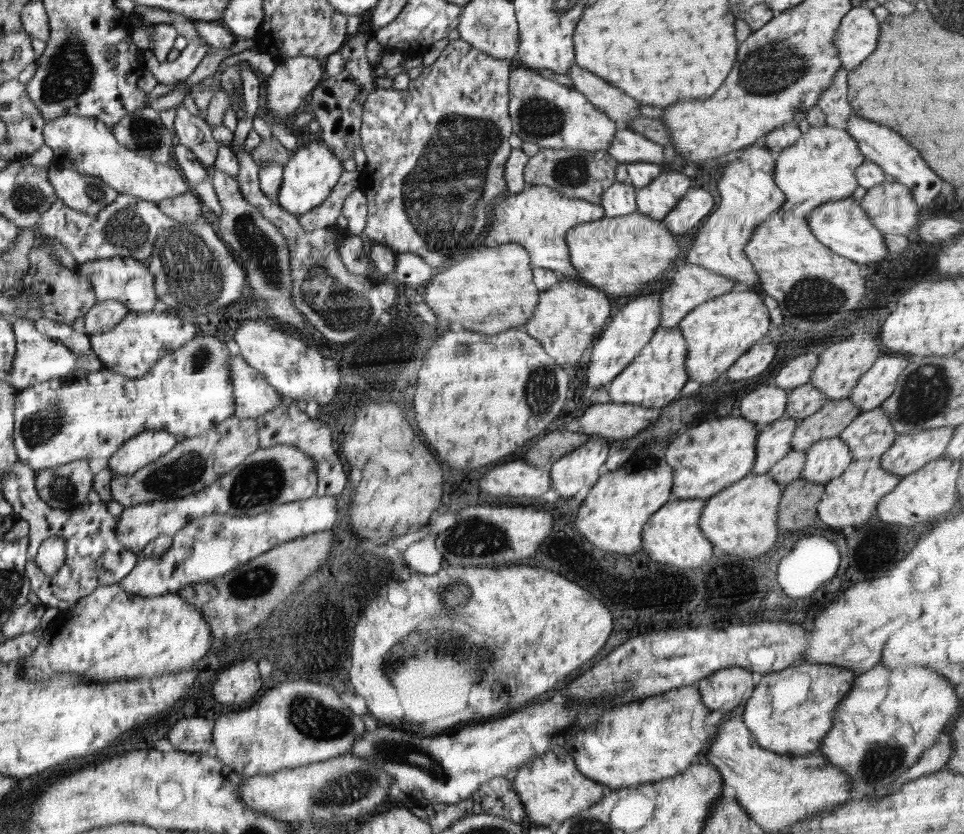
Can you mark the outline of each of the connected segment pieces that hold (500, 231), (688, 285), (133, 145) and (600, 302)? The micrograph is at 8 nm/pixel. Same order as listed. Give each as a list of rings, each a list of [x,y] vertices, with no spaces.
[[[529,185],[518,194],[506,192],[490,212],[487,232],[481,244],[486,247],[516,243],[526,249],[533,267],[562,272],[566,276],[578,276],[570,262],[566,233],[583,222],[592,222],[605,216],[601,204],[594,204],[581,198],[568,198],[546,185]]]
[[[686,261],[684,266],[676,268],[670,286],[664,289],[664,292],[661,294],[660,327],[676,327],[686,314],[694,310],[695,306],[700,306],[708,299],[716,298],[736,288],[739,288],[736,281],[727,279],[721,274],[716,274],[714,271],[709,271],[703,266],[698,266]]]
[[[151,107],[140,108],[122,118],[112,128],[118,142],[155,163],[174,164],[173,146],[176,136],[162,124],[159,112]]]
[[[581,280],[559,282],[548,290],[539,291],[538,304],[525,322],[523,330],[540,342],[558,365],[571,365],[580,362],[584,349],[605,329],[610,314],[612,308],[604,291]]]

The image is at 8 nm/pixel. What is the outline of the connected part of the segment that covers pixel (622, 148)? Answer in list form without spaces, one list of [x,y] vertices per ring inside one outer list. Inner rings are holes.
[[[619,128],[607,148],[620,163],[651,162],[659,164],[664,161],[662,146],[648,140],[643,134],[628,128]]]

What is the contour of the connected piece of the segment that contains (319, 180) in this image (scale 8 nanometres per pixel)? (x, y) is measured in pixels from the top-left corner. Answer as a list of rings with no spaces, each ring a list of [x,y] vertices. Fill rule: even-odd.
[[[323,140],[302,142],[283,166],[283,179],[278,189],[277,203],[282,210],[299,217],[326,200],[340,178],[342,169],[341,159],[335,156],[334,149],[329,148]]]

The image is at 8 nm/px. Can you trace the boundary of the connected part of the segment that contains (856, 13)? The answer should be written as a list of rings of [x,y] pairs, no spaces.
[[[864,5],[852,8],[839,22],[834,45],[839,52],[841,66],[847,72],[866,60],[878,44],[879,21]]]

